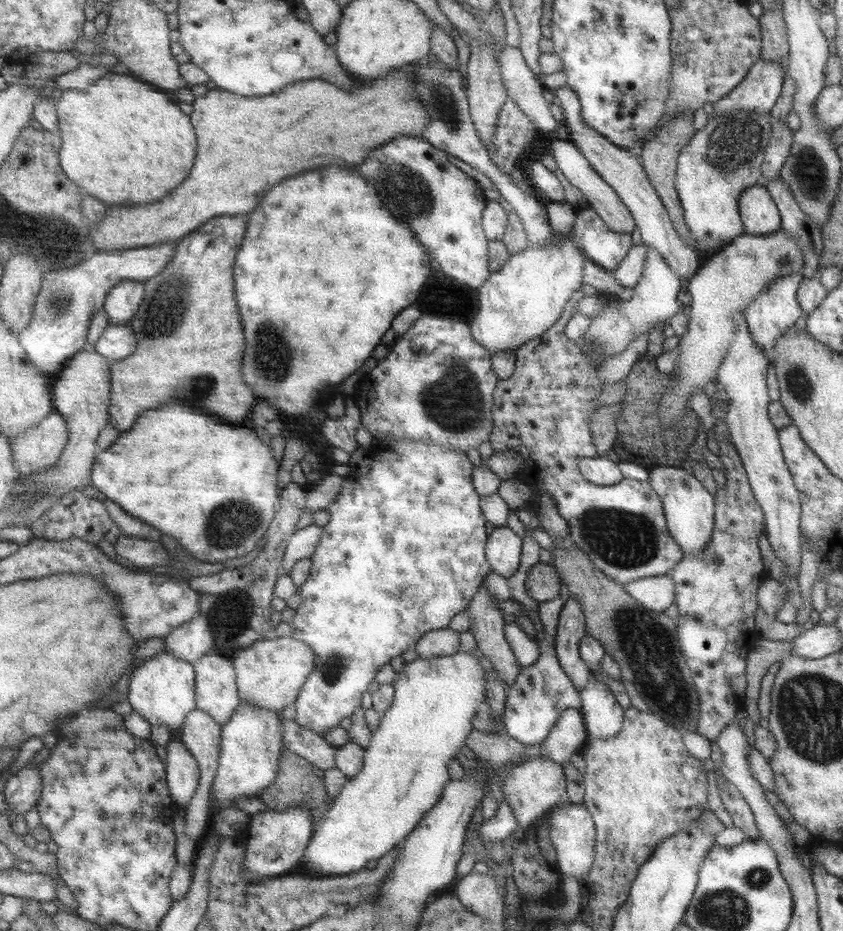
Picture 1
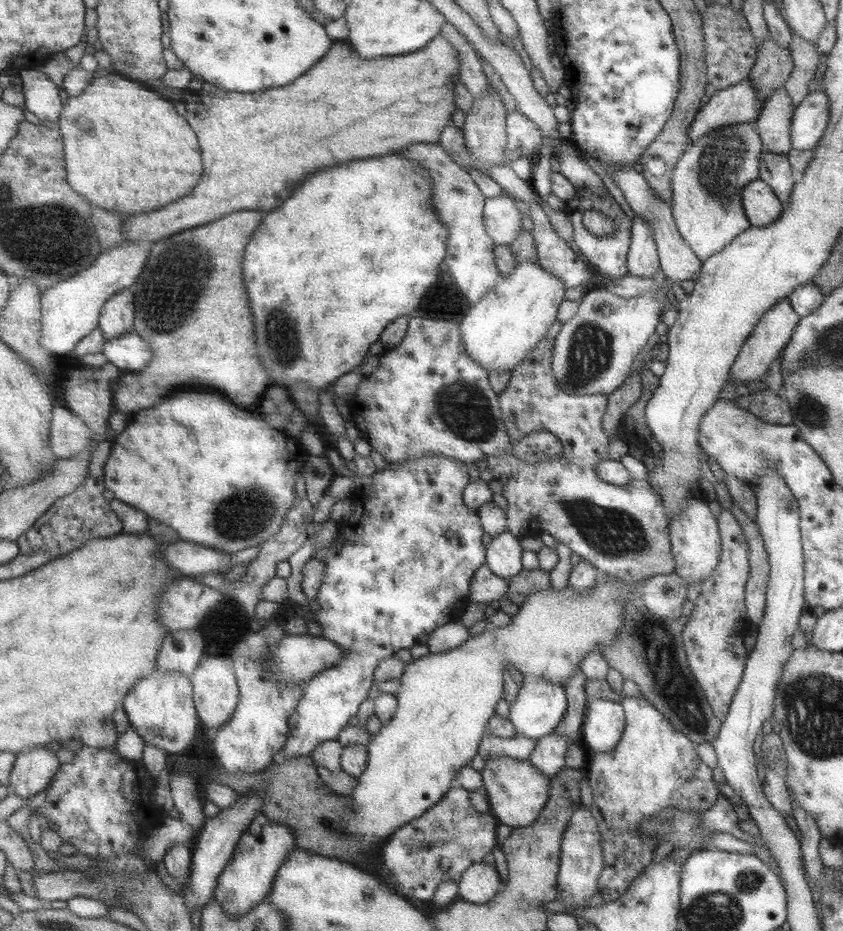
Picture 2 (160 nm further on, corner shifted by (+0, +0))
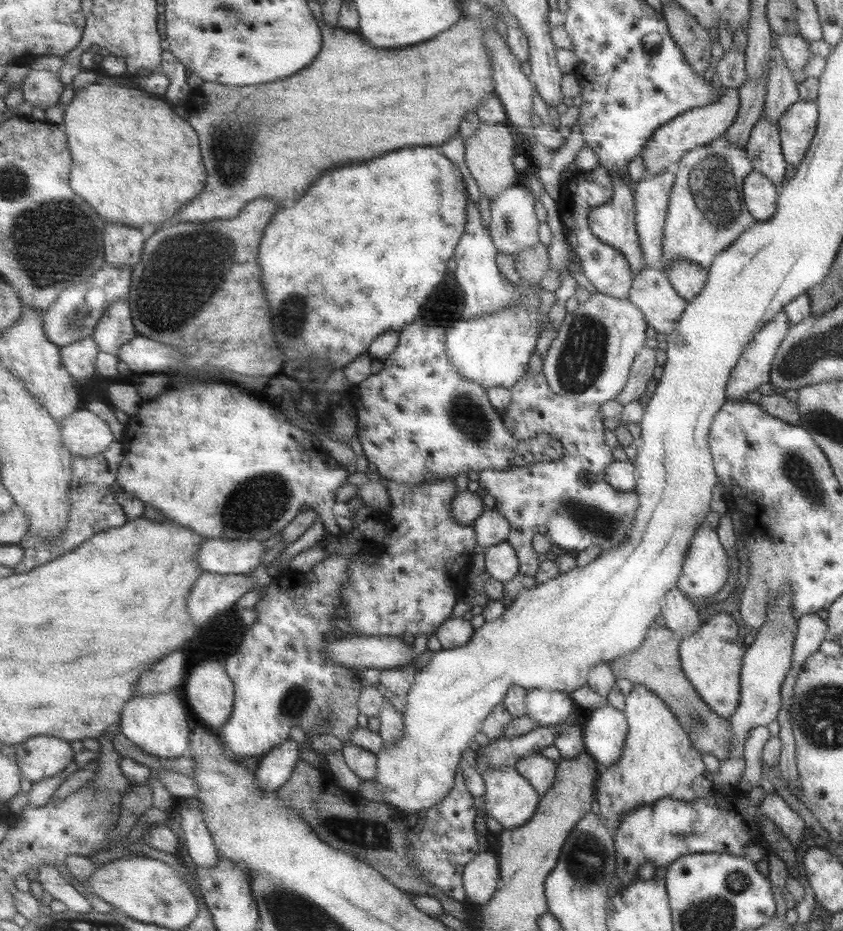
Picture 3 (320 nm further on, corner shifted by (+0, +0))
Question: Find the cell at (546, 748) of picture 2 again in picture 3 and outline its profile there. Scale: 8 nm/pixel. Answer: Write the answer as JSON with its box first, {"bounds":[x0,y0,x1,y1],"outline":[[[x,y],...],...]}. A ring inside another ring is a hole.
{"bounds":[515,755,557,797],"outline":[[[530,755],[518,760],[515,767],[541,797],[554,784],[557,761]]]}

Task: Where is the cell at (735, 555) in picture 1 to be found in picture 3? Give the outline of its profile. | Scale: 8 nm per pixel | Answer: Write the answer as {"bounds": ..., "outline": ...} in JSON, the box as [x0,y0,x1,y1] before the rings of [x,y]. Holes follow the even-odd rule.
{"bounds":[680,612,747,719],"outline":[[[710,612],[700,628],[680,643],[682,670],[702,700],[718,716],[729,719],[740,702],[740,680],[747,647],[740,637],[740,626],[730,614]]]}

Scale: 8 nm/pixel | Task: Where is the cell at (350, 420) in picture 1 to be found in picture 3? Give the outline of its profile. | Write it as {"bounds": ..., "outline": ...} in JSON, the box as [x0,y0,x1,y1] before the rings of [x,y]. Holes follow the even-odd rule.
{"bounds":[118,380,347,541],"outline":[[[202,380],[187,390],[171,388],[153,400],[144,401],[138,416],[126,424],[124,442],[126,458],[118,482],[124,491],[163,510],[170,520],[190,527],[203,537],[267,541],[286,530],[302,513],[304,505],[320,515],[333,541],[346,537],[336,523],[332,508],[336,490],[347,482],[347,468],[343,465],[332,468],[328,463],[329,451],[321,440],[304,425],[294,423],[292,415],[286,416],[279,404],[260,400],[237,384]]]}

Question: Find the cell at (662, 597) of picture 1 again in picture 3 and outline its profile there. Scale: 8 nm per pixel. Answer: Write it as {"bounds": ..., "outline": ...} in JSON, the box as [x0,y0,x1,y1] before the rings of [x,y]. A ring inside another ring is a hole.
{"bounds":[662,587,702,639],"outline":[[[677,587],[665,596],[662,616],[666,627],[680,638],[686,639],[702,627],[702,618],[693,602]]]}

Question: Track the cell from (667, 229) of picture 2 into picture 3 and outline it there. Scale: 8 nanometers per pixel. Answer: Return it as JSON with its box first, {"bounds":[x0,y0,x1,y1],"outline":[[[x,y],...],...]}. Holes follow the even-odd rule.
{"bounds":[664,260,709,301],"outline":[[[677,260],[664,268],[674,290],[684,300],[690,301],[705,287],[709,269],[690,260]]]}

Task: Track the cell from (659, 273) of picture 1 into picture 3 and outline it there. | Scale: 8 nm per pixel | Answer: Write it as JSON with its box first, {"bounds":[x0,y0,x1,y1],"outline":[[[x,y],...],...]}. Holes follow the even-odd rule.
{"bounds":[543,294,647,404],"outline":[[[592,294],[562,321],[543,359],[547,383],[556,394],[580,404],[604,404],[614,400],[627,383],[636,354],[645,347],[647,328],[643,312],[629,300]]]}

